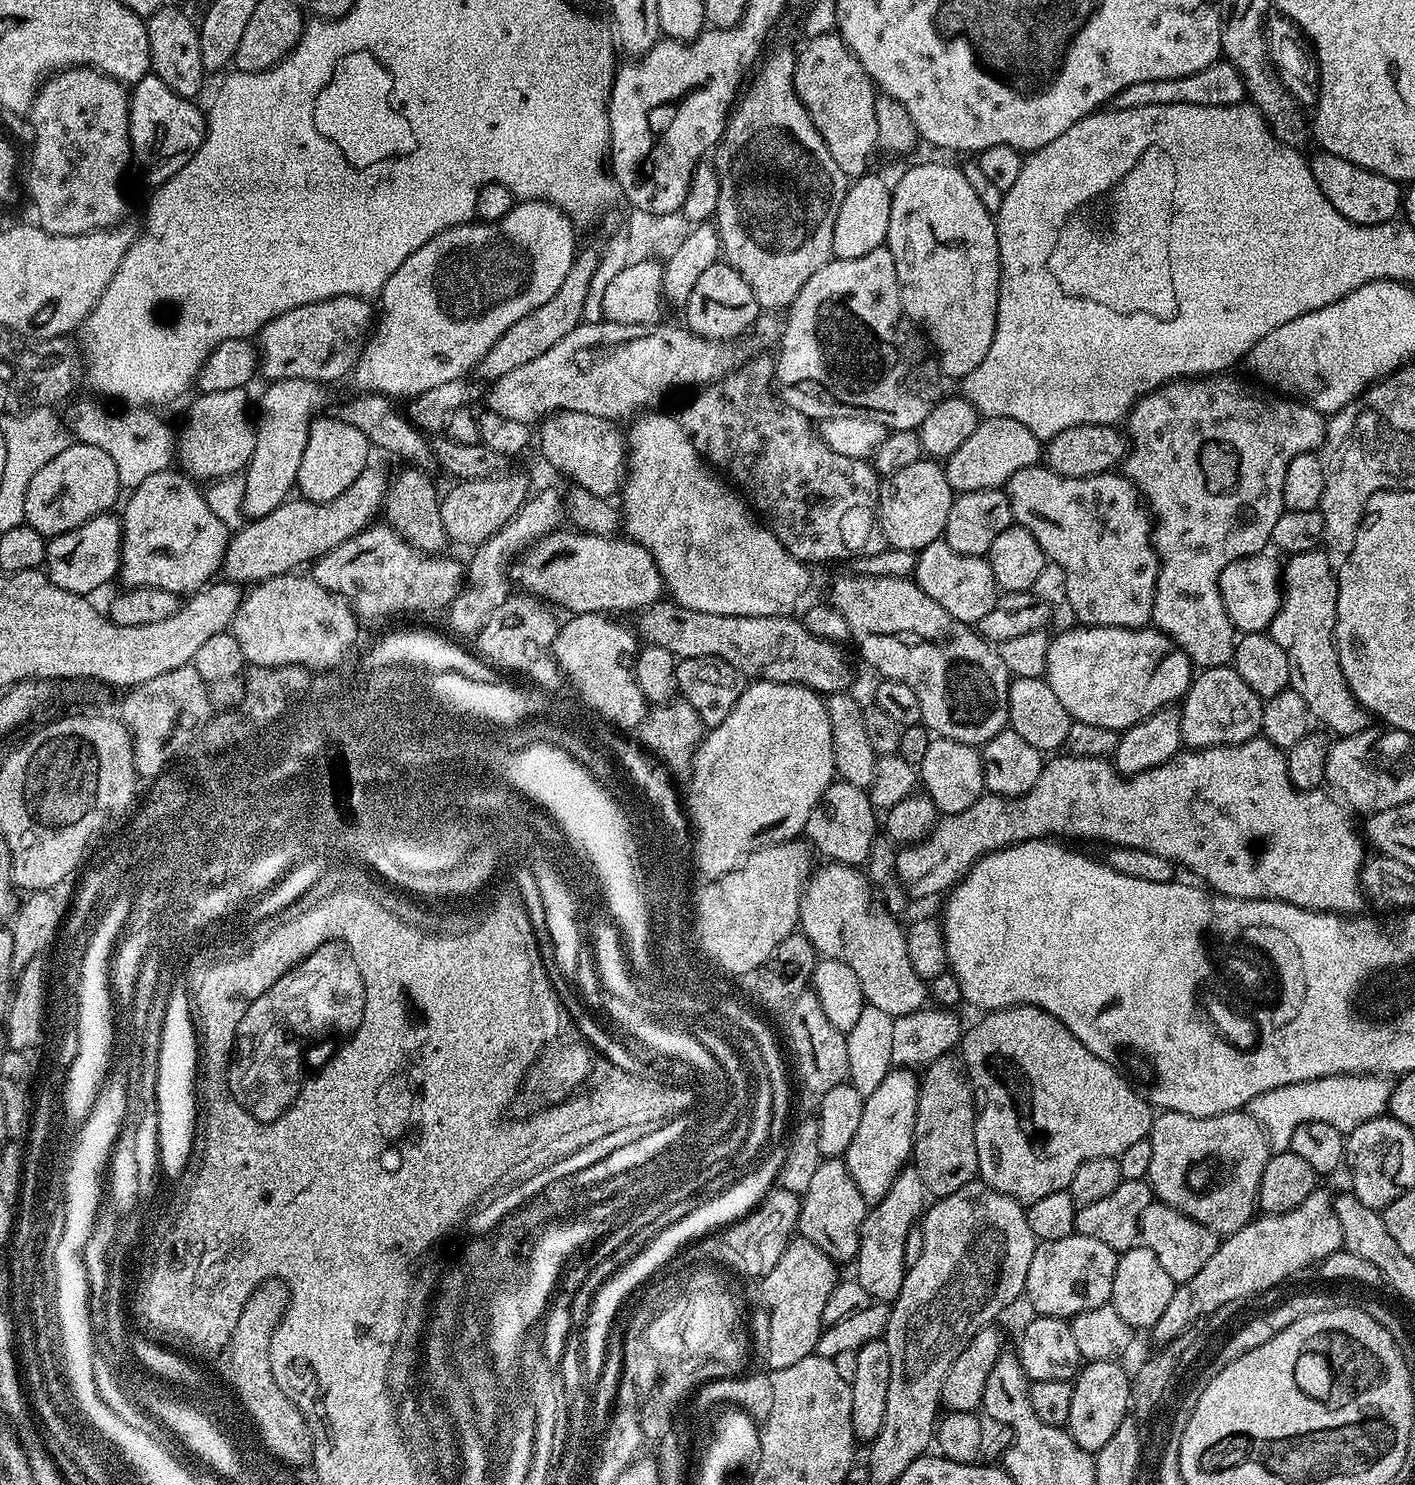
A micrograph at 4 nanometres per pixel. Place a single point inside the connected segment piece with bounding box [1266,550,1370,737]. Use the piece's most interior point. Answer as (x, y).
(1305, 627)

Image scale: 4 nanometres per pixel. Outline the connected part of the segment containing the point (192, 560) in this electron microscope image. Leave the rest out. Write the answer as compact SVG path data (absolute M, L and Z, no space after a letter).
M169 466L142 478L139 486L127 493L122 511L121 585L191 594L199 592L215 572L217 575L223 569L230 530L218 522L204 495L197 492L196 496L195 486L193 477Z

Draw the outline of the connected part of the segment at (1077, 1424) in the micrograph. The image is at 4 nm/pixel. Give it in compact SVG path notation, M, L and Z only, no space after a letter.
M1114 1360L1085 1363L1072 1384L1070 1418L1066 1431L1074 1438L1074 1442L1078 1442L1078 1446L1082 1446L1082 1450L1093 1454L1100 1452L1102 1446L1110 1442L1114 1430L1118 1430L1118 1426L1122 1426L1122 1422L1129 1415L1132 1382L1129 1373L1124 1373L1120 1366Z

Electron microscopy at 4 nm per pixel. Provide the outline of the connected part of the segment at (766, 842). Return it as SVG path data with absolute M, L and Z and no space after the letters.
M757 680L745 687L744 693L738 698L734 710L721 722L717 728L711 729L696 747L694 762L692 763L692 779L687 781L688 800L686 796L687 820L694 833L694 868L704 875L705 881L717 880L730 870L739 868L742 861L759 852L762 848L770 848L773 844L785 844L788 840L797 839L803 833L814 806L822 798L822 794L834 783L836 776L836 751L832 748L832 727L830 714L825 697L819 692L810 690L801 684L779 684L769 680Z

